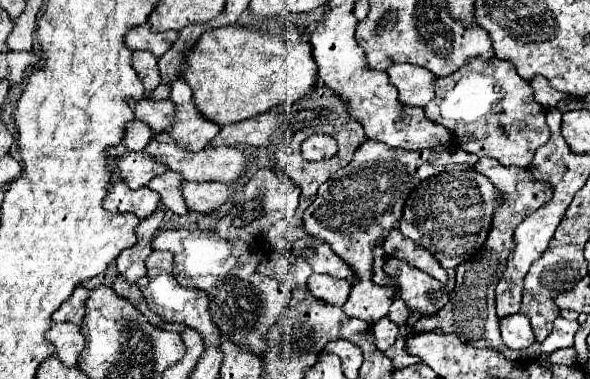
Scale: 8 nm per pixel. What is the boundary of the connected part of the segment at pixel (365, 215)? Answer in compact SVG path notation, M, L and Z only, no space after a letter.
M366 141L356 149L352 161L346 167L332 173L332 177L320 185L316 199L304 211L304 229L316 239L328 243L332 251L336 251L336 255L340 255L340 259L356 275L350 297L342 305L342 311L346 315L362 319L366 323L376 323L388 315L388 309L394 301L394 287L376 285L372 281L374 249L382 245L388 231L398 225L404 213L404 203L420 181L444 171L474 167L476 161L476 155L466 153L460 147L442 153L428 149L402 151L380 141Z

